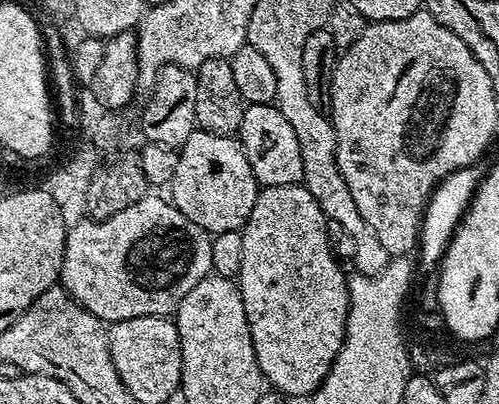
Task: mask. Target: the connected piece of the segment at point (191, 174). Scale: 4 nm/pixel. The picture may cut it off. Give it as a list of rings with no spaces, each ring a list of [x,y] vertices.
[[[197,129],[181,145],[172,189],[171,200],[175,208],[211,235],[244,229],[259,192],[251,163],[247,163],[240,140],[236,136],[215,135],[205,129]]]

